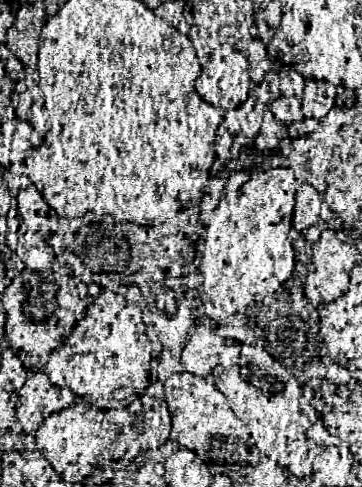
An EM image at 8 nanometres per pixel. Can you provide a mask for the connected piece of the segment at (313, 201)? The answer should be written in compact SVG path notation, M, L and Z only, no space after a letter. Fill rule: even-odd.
M302 184L296 192L296 204L294 204L294 214L292 214L292 224L294 228L302 234L310 224L316 222L326 222L326 226L336 228L336 220L326 206L326 202L314 192L310 184Z

